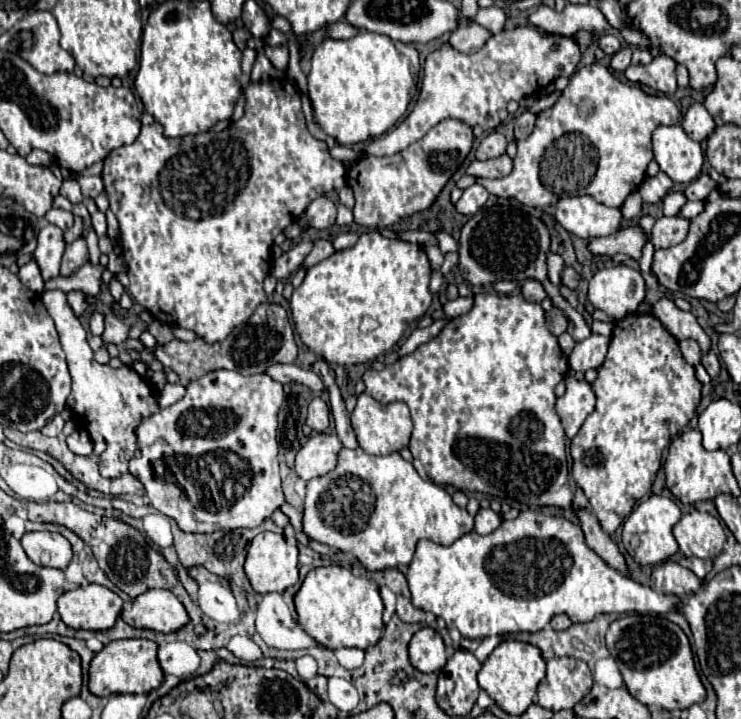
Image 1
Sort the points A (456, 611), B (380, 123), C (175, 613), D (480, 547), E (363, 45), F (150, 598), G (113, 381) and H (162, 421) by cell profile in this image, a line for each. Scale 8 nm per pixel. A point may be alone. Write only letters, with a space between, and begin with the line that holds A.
A D
B E
C F
G
H

